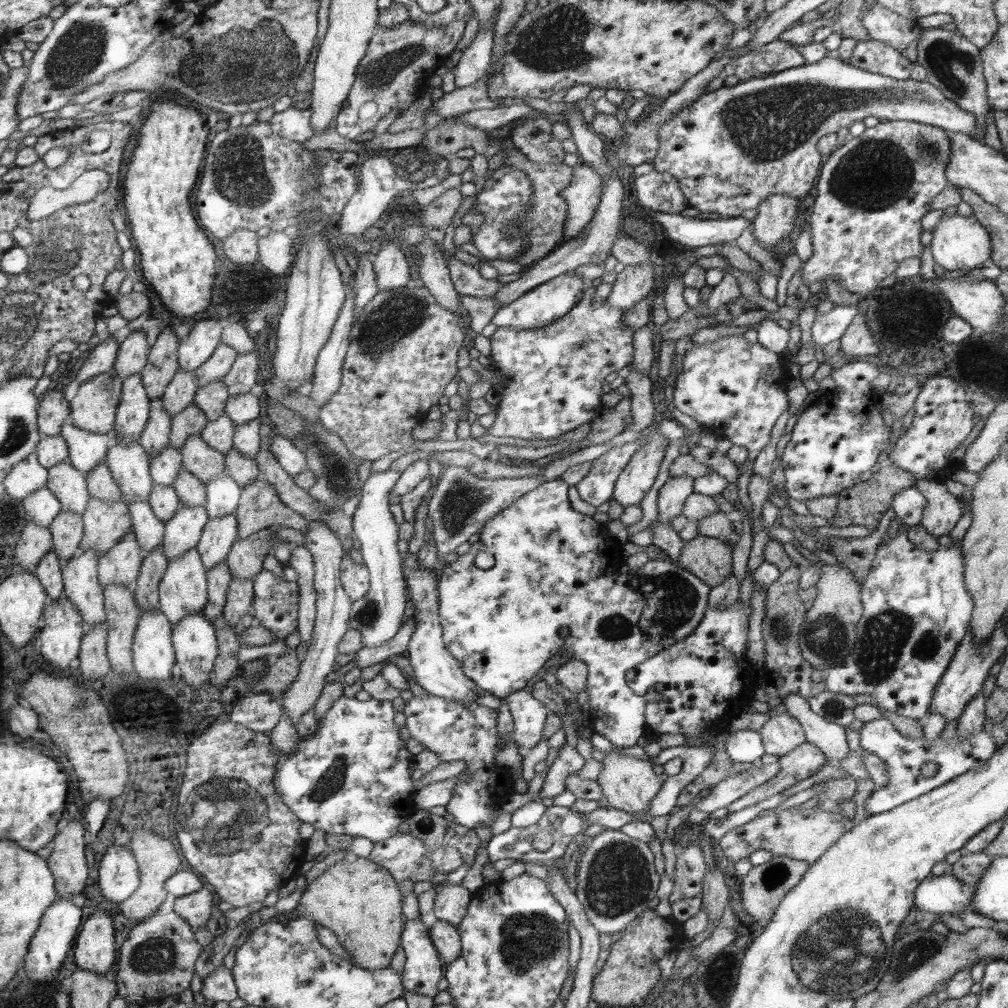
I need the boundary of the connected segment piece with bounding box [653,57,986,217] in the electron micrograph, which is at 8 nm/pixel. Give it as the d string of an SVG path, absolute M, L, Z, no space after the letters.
M824 57L815 63L789 68L776 74L739 81L734 86L722 86L704 93L692 104L662 123L657 130L658 154L654 170L666 172L680 185L689 207L700 213L712 212L720 216L740 217L744 210L754 210L762 201L774 195L788 195L802 199L814 186L822 152L818 142L829 132L850 127L854 122L876 116L887 121L907 120L937 126L951 133L963 132L984 142L985 133L977 126L975 116L952 102L936 85L924 80L894 80L889 76L866 72L839 58Z

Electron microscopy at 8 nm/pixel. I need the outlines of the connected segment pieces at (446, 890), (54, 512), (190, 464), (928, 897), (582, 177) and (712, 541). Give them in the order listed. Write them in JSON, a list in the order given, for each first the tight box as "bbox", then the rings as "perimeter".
[{"bbox":[434,885,473,926],"perimeter":[[[440,885],[435,894],[434,917],[458,926],[469,908],[473,893],[462,885]]]},{"bbox":[22,486,64,529],"perimeter":[[[45,486],[34,492],[34,494],[27,496],[22,504],[24,510],[26,510],[27,520],[48,529],[64,508],[58,497],[54,496],[54,493],[50,492],[50,489]]]},{"bbox":[179,435,226,483],"perimeter":[[[201,435],[190,437],[179,451],[184,468],[204,483],[226,473],[225,455],[210,448]]]},{"bbox":[916,874,974,915],"perimeter":[[[931,874],[917,887],[916,906],[920,911],[932,912],[937,915],[957,915],[974,913],[972,897],[974,893],[962,890],[963,882],[956,875],[936,876]]]},{"bbox":[564,162,604,242],"perimeter":[[[579,162],[574,167],[573,182],[564,192],[566,205],[569,206],[569,220],[566,223],[565,242],[586,229],[592,221],[596,208],[600,204],[600,196],[604,188],[602,175],[598,175],[592,167]]]},{"bbox":[681,534,733,588],"perimeter":[[[700,534],[683,543],[681,566],[711,588],[733,574],[733,563],[733,549],[725,541]]]}]

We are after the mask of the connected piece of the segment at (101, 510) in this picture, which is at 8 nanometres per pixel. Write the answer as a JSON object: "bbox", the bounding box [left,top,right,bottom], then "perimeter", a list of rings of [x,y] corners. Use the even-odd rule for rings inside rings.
{"bbox":[79,496,133,554],"perimeter":[[[95,496],[90,498],[83,520],[84,538],[79,552],[95,550],[106,554],[133,528],[132,514],[122,500],[102,502]]]}

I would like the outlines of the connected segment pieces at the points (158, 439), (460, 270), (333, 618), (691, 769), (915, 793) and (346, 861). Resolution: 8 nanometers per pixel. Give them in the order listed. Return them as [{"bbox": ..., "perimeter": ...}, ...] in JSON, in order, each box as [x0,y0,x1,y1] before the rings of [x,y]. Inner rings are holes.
[{"bbox":[137,397,172,454],"perimeter":[[[161,397],[151,398],[150,416],[142,435],[137,440],[149,454],[162,452],[169,446],[172,434],[172,416],[165,411]]]},{"bbox":[436,243,505,299],"perimeter":[[[442,243],[436,244],[437,248],[443,252],[443,258],[448,265],[449,274],[453,283],[453,288],[461,295],[472,296],[480,299],[494,297],[498,289],[505,283],[505,279],[489,280],[481,274],[481,271],[472,265],[457,260],[454,255],[446,255]]]},{"bbox":[279,518,353,726],"perimeter":[[[321,518],[319,520],[309,520],[309,529],[304,532],[306,535],[305,547],[310,550],[314,559],[315,575],[313,587],[317,592],[317,613],[315,617],[314,631],[312,632],[312,641],[308,646],[307,657],[303,663],[299,664],[299,674],[294,680],[290,690],[283,694],[279,699],[281,707],[284,707],[288,718],[295,726],[302,716],[316,705],[318,697],[322,694],[322,688],[327,684],[326,677],[332,672],[334,662],[336,662],[336,648],[340,647],[340,638],[346,635],[346,622],[353,615],[350,612],[352,608],[352,599],[349,593],[342,590],[341,583],[341,562],[344,548],[340,544],[340,537],[336,538],[336,532],[332,532]]]},{"bbox":[628,599,757,820],"perimeter":[[[740,599],[728,608],[709,608],[705,612],[705,619],[701,621],[698,628],[677,644],[670,645],[662,653],[652,659],[644,661],[628,673],[628,684],[638,696],[647,694],[664,696],[662,702],[653,699],[646,705],[646,727],[650,731],[661,734],[685,734],[688,739],[703,738],[705,741],[700,746],[691,746],[692,752],[686,759],[682,759],[682,769],[679,774],[669,777],[657,798],[647,808],[645,820],[652,820],[656,816],[670,814],[672,808],[677,806],[681,792],[689,784],[698,780],[698,776],[710,766],[714,758],[716,729],[724,731],[728,729],[728,722],[746,710],[748,704],[755,700],[756,686],[749,682],[757,674],[757,669],[750,664],[750,605],[743,606]]]},{"bbox":[859,718,996,815],"perimeter":[[[888,718],[874,719],[869,722],[863,722],[859,730],[860,744],[863,750],[874,754],[884,762],[888,768],[888,784],[886,786],[876,787],[865,802],[865,807],[871,815],[882,814],[882,812],[891,811],[901,804],[908,803],[919,796],[928,794],[935,788],[942,787],[950,780],[965,774],[966,772],[981,766],[996,752],[996,743],[992,735],[983,728],[980,732],[973,732],[970,736],[959,739],[959,736],[948,741],[939,737],[936,741],[928,741],[926,737],[909,738],[902,736],[902,733],[895,728]],[[924,763],[936,763],[938,772],[932,778],[926,778],[920,774],[920,769]]]},{"bbox":[293,857,402,972],"perimeter":[[[345,857],[332,865],[305,887],[293,912],[329,928],[348,951],[352,963],[372,972],[388,968],[401,945],[402,902],[398,884],[389,869],[368,857]]]}]

